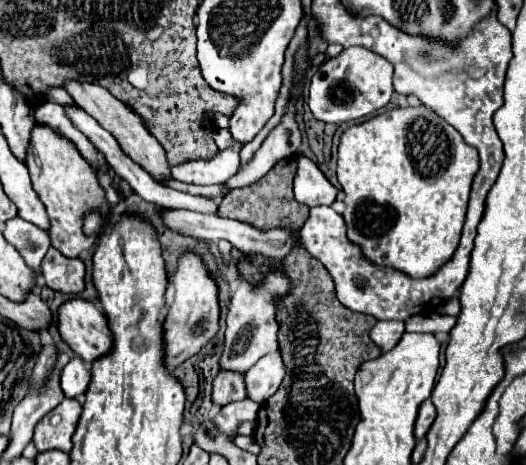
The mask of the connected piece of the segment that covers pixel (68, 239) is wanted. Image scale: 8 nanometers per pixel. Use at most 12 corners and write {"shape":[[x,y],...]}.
{"shape":[[33,125],[27,167],[51,245],[93,245],[83,213],[107,209],[95,171],[61,133]]}

